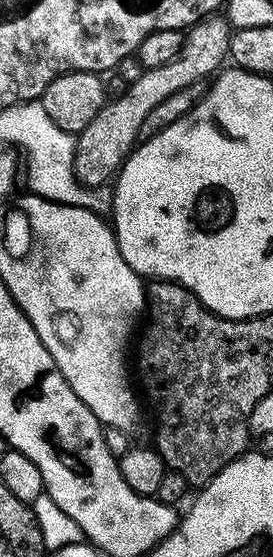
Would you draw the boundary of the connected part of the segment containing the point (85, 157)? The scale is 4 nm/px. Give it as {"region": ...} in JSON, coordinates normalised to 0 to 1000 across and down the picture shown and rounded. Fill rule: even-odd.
{"region":[[[766,31],[722,41],[714,48],[685,57],[674,84],[659,90],[659,97],[645,104],[623,108],[608,117],[564,120],[513,131],[527,135],[505,136],[473,153],[469,165],[458,171],[432,172],[414,185],[407,181],[385,183],[355,206],[315,224],[304,235],[289,237],[278,250],[278,298],[271,307],[289,323],[315,332],[319,329],[381,329],[396,320],[399,327],[436,309],[462,280],[487,269],[491,259],[502,255],[509,226],[520,224],[520,217],[535,206],[630,169],[729,151],[736,147],[729,142],[755,140],[762,133],[773,136],[810,118],[810,115],[802,117],[806,104],[817,102],[821,106],[839,97],[839,68],[842,48],[817,32]]]}

